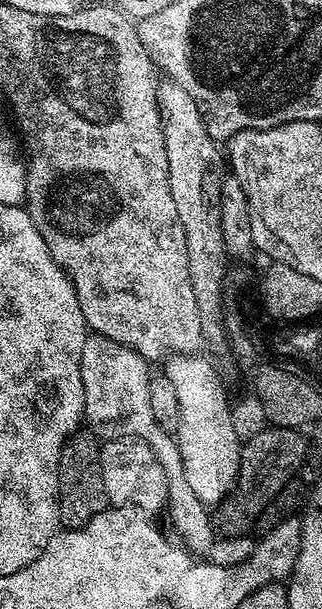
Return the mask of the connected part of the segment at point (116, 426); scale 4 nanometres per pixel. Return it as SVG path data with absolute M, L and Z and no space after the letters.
M89 335L82 350L79 373L82 374L84 392L84 422L89 431L103 441L137 439L144 440L154 451L158 464L166 475L167 508L170 520L184 550L193 557L207 557L216 541L214 524L207 508L186 479L182 465L181 451L173 433L162 430L154 422L151 413L149 363L136 351L122 346L105 336Z

